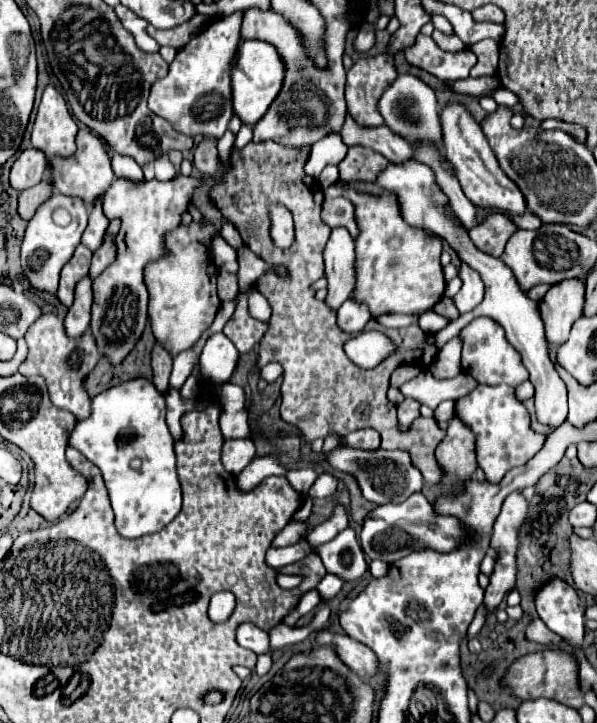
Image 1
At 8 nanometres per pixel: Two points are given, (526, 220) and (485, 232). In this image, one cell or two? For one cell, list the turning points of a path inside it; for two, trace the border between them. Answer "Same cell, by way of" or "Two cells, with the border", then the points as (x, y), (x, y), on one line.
Two cells, with the border (512, 215), (511, 218), (513, 224), (519, 230)

